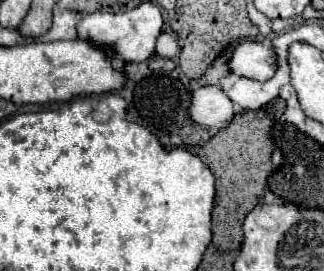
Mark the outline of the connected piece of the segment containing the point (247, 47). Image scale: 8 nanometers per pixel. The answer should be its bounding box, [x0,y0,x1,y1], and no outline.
[227,40,277,80]

